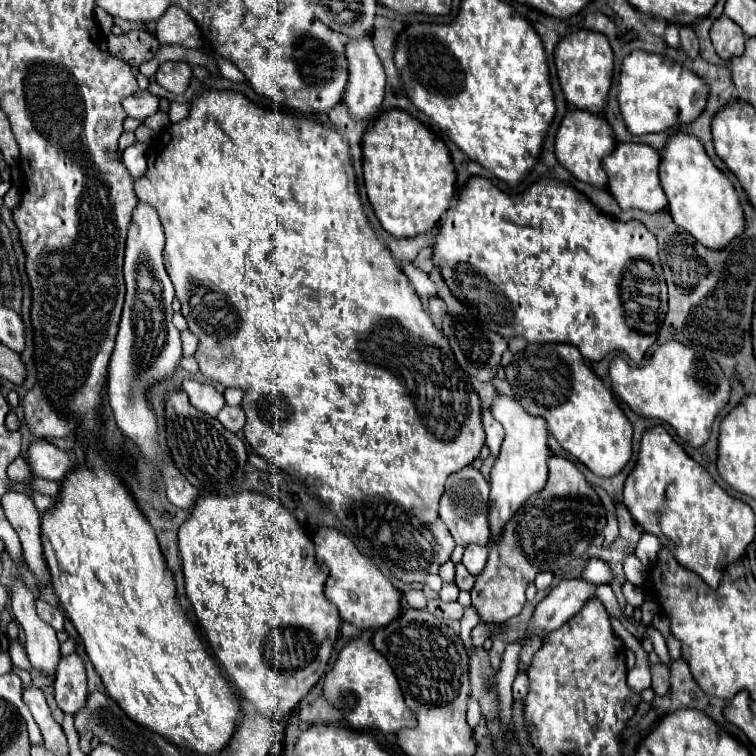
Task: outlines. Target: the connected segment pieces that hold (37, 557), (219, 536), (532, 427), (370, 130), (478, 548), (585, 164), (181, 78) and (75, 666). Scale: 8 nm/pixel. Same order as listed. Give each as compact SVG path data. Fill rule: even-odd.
M9 491L3 495L1 505L3 505L7 521L13 525L13 529L17 531L21 539L25 561L29 569L33 571L39 587L49 585L49 571L43 559L43 547L41 547L41 537L39 537L41 535L41 529L39 529L41 513L37 511L35 503L25 493Z
M241 491L241 493L232 496L210 494L199 497L195 501L191 517L181 525L181 529L179 529L179 553L181 553L181 561L183 561L185 593L191 601L191 605L193 605L193 611L195 611L195 617L197 617L199 625L203 627L203 631L209 639L209 645L211 645L213 653L221 661L229 681L237 687L237 691L247 701L251 701L259 713L267 713L267 717L271 717L273 721L279 721L279 737L283 737L283 733L285 733L285 715L291 713L297 707L297 703L307 695L307 691L325 673L325 667L329 663L331 649L333 649L333 643L339 635L339 625L341 625L339 611L323 595L327 569L315 565L315 549L313 549L309 533L297 523L297 519L279 501L275 501L269 495L253 493L253 491Z
M499 395L491 405L493 417L505 429L505 441L499 457L491 469L491 495L489 495L489 527L491 537L497 541L503 535L505 523L523 507L523 503L539 493L547 483L547 423L541 417L529 415L513 397Z
M385 111L363 133L363 175L369 203L393 237L413 237L435 227L455 193L455 167L445 143L405 111Z
M467 545L461 563L467 567L471 575L479 575L485 567L487 555L489 555L489 549L485 545Z
M569 107L569 111L565 113L565 117L561 119L561 125L557 129L555 135L555 155L557 161L569 171L573 173L577 179L591 183L595 187L605 187L607 185L607 175L601 169L601 159L615 147L615 139L613 139L613 129L609 127L609 123L589 111L577 109L577 107Z
M165 61L159 65L159 69L155 73L155 81L175 95L181 95L187 89L189 79L191 79L191 69L183 61L179 61L179 63Z
M71 653L69 657L61 657L59 675L55 679L55 701L67 713L77 713L87 697L87 677L81 659Z

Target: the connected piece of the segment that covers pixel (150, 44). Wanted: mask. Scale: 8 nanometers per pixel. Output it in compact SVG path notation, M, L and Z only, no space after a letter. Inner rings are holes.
M129 31L121 35L109 35L107 49L111 55L123 59L131 67L139 67L155 57L159 51L159 41L149 31Z

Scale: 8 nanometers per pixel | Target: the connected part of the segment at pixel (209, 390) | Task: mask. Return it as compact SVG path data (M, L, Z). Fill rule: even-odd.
M183 379L181 389L189 395L191 405L207 415L215 417L219 409L225 405L223 395L211 383L203 383L199 379Z

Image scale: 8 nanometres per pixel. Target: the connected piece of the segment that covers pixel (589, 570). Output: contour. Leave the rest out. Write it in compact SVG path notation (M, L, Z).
M591 559L579 577L583 581L587 581L587 583L593 583L593 585L609 583L611 581L611 569L609 569L609 565L605 561Z

